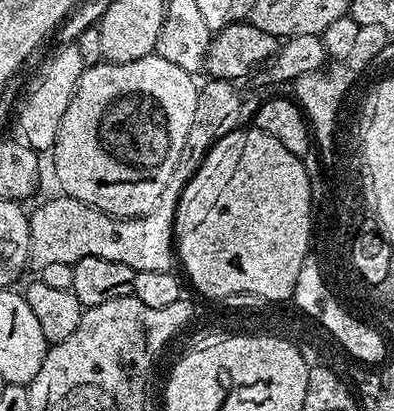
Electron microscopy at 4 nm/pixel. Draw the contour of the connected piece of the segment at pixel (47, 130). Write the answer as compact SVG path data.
M75 44L60 46L49 58L44 58L36 66L36 71L28 78L24 86L24 95L16 106L16 122L20 125L23 141L37 152L51 151L58 136L58 124L62 124L62 115L70 108L70 100L78 88L78 80L86 69L82 52Z

